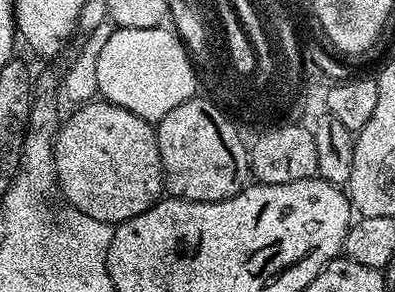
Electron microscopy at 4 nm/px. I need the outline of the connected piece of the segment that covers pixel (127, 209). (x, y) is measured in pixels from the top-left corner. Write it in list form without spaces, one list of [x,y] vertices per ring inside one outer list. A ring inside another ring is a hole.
[[[93,99],[79,104],[70,118],[61,122],[54,138],[54,176],[57,188],[62,188],[71,210],[100,219],[115,227],[148,211],[164,193],[162,160],[155,126],[140,115],[132,115],[119,105],[105,99]]]

